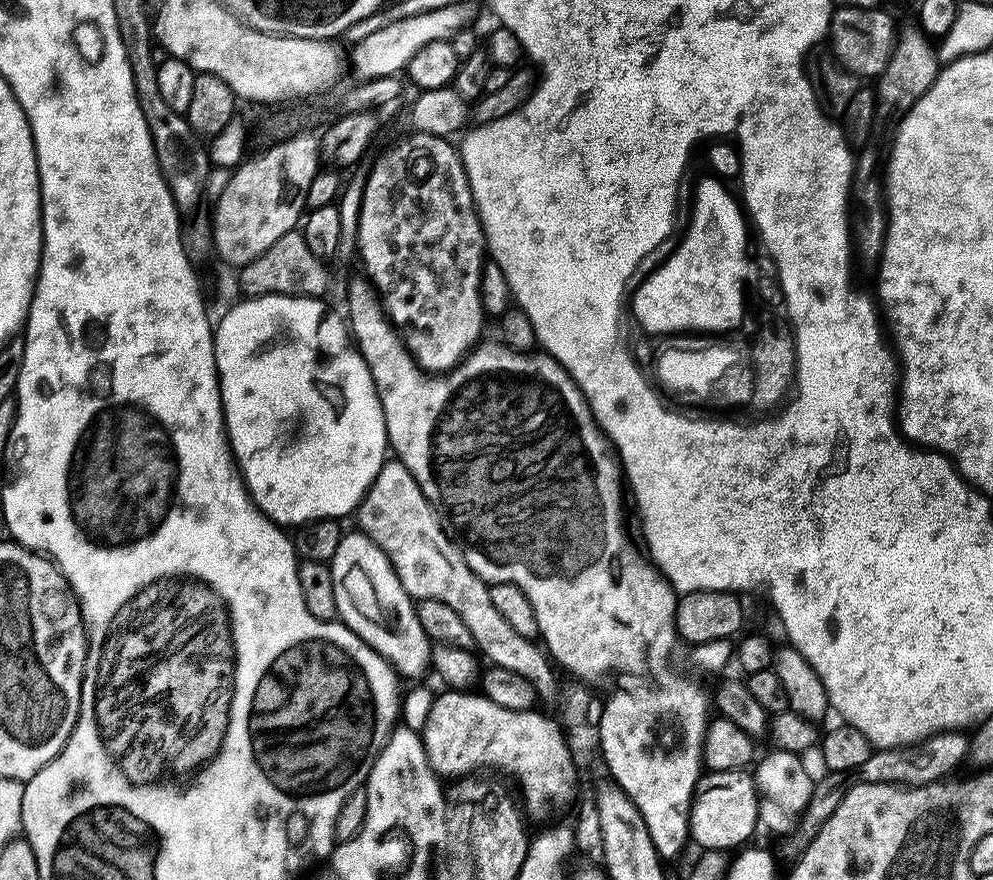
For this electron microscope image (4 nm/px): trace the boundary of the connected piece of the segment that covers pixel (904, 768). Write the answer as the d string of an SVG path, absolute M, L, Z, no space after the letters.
M960 730L938 732L927 736L916 744L899 744L896 748L875 749L864 765L858 769L859 779L866 784L931 784L934 780L947 777L951 768L956 768L969 755L970 740Z

